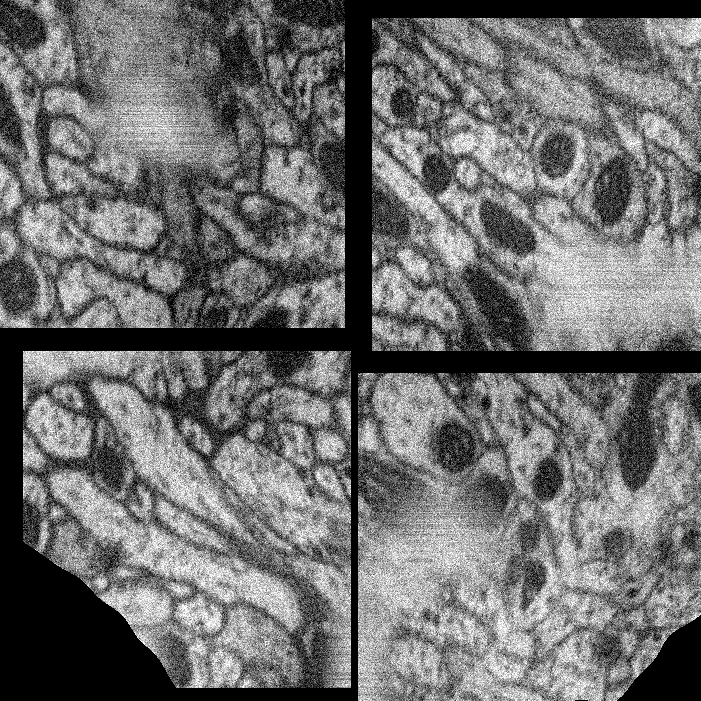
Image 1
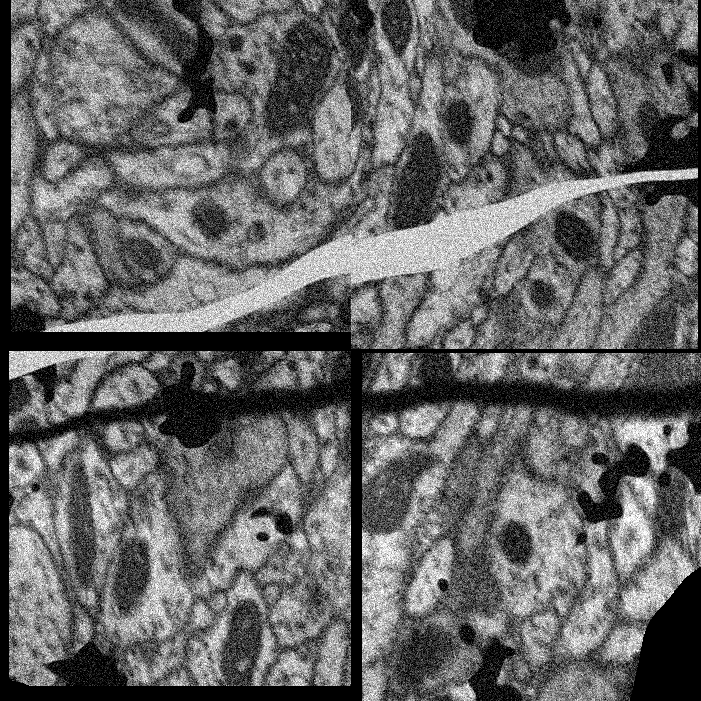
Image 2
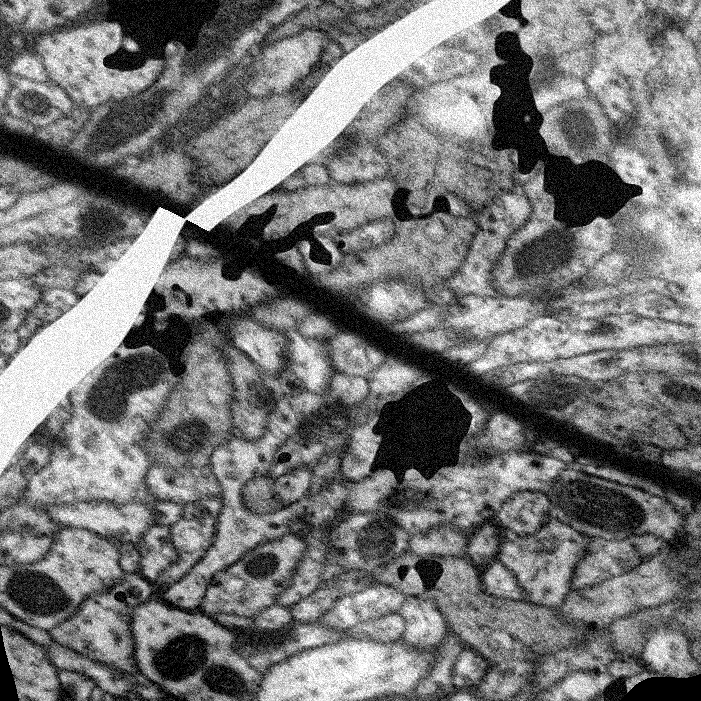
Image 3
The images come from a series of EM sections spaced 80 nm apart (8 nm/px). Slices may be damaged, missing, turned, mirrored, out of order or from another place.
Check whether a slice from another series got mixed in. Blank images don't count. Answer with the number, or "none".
none

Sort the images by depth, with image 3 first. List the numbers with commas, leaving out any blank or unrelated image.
3, 2, 1

